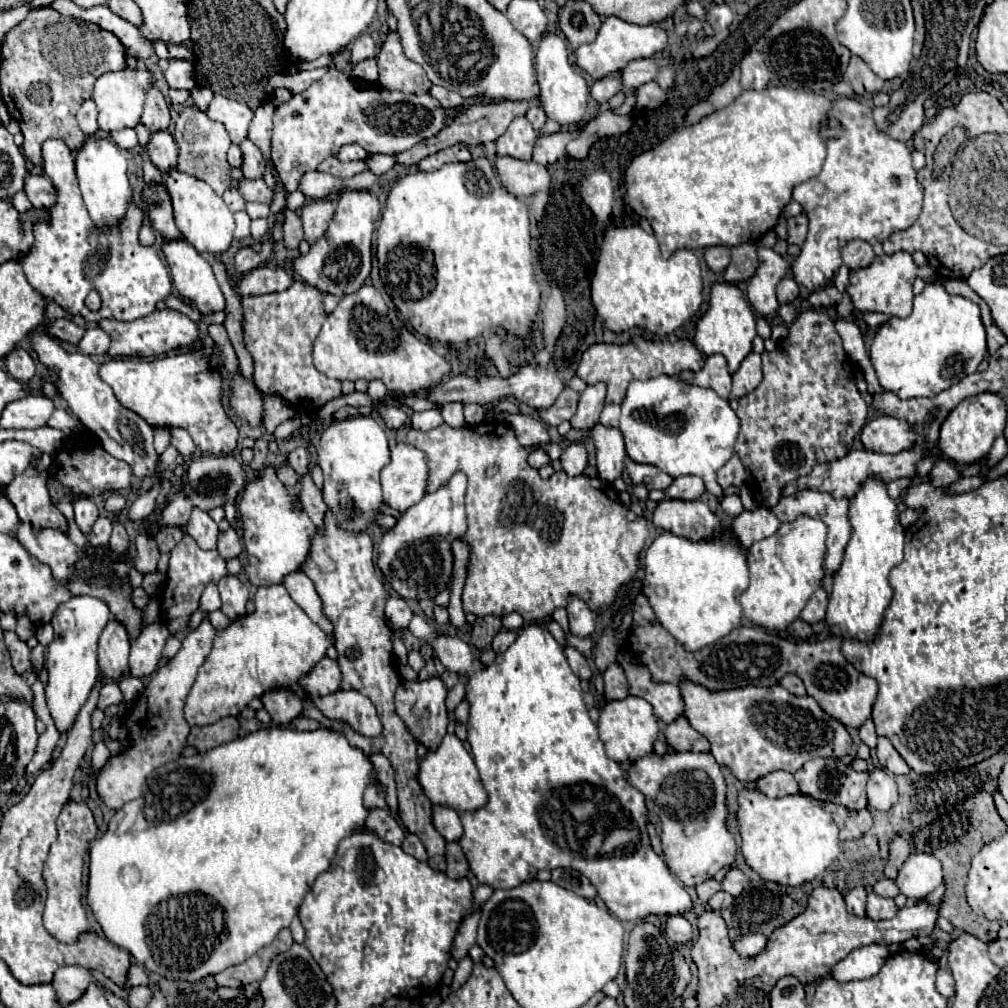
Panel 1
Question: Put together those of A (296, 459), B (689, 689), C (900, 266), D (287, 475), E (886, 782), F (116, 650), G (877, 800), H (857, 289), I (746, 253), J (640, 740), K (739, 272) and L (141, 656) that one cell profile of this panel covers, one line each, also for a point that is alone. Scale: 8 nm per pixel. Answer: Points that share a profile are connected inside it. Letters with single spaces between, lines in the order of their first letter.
A
B
C H
D
E G
F
I K
J
L

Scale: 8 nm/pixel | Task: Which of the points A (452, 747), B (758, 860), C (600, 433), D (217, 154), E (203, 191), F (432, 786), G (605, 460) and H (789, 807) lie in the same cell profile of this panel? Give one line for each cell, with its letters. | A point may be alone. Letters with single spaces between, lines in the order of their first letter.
A F
B H
C G
D
E

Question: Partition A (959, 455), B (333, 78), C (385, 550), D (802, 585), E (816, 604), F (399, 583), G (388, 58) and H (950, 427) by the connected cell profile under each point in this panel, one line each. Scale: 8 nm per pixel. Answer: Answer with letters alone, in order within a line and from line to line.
A H
B
C F
D
E
G

